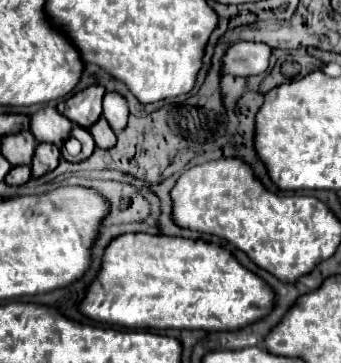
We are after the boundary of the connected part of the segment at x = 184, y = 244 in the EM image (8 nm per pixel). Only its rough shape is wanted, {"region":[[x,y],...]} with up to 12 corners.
{"region":[[121,234],[77,310],[239,330],[273,290],[201,240]]}

